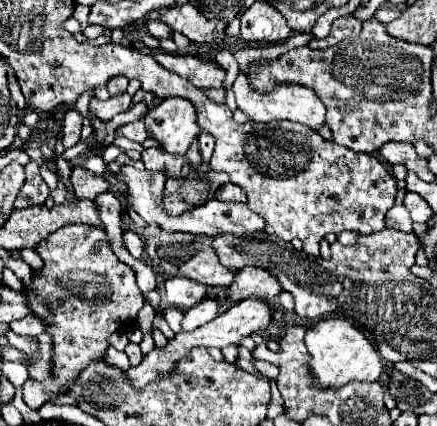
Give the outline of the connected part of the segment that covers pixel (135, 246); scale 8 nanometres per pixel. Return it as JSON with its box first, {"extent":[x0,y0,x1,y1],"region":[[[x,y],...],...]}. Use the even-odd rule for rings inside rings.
{"extent":[125,229,143,259],"region":[[[129,229],[129,233],[125,233],[125,247],[135,259],[141,259],[141,255],[143,255],[143,241],[139,239],[139,235],[133,229]]]}

